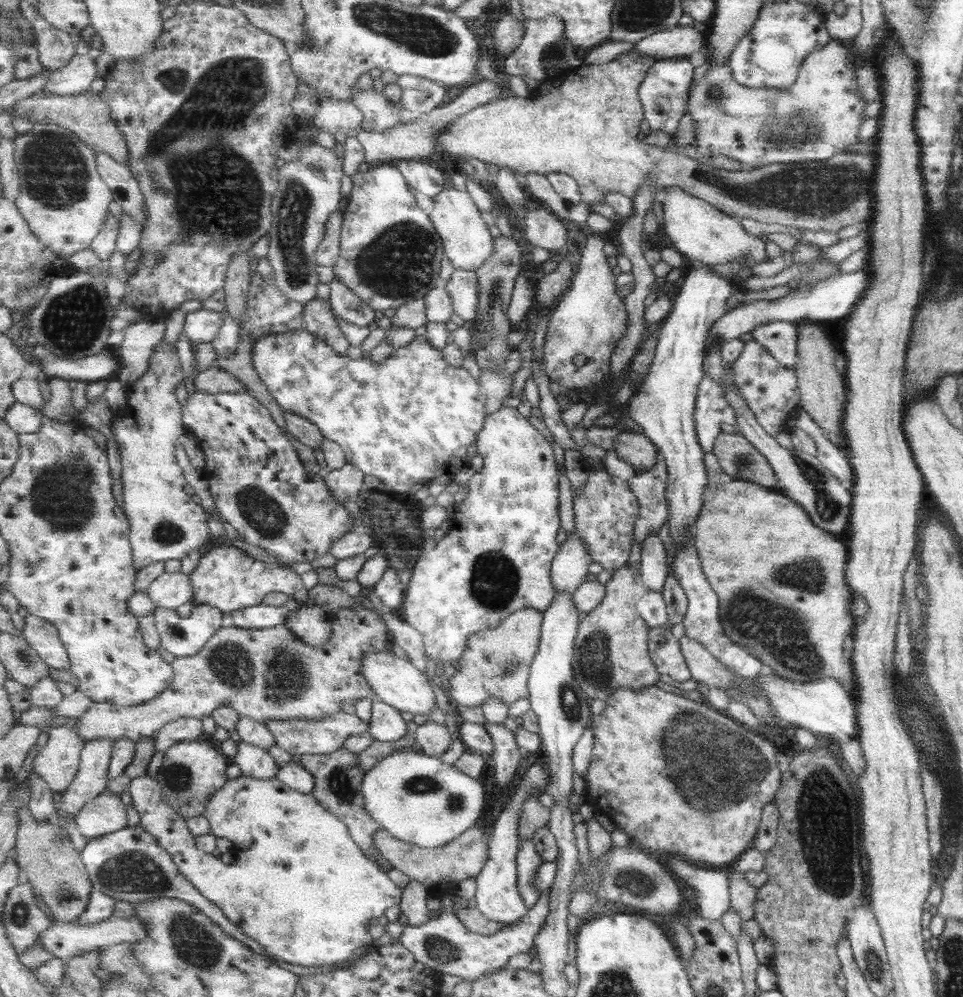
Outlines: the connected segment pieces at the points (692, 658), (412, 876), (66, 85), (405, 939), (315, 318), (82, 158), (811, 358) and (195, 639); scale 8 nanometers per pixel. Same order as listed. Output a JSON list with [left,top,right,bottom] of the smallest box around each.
[[680,635,734,687],[375,828,489,890],[42,54,97,96],[399,886,552,981],[304,298,351,355],[15,122,114,257],[794,321,845,450],[157,604,227,657]]

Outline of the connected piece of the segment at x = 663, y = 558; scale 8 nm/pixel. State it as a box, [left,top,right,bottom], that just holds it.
[640,533,669,592]

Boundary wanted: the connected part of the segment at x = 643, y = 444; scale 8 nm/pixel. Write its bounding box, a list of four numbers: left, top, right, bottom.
[613,431,658,474]

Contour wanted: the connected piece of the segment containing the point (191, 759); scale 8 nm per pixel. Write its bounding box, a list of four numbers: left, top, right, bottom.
[155,737,232,818]

